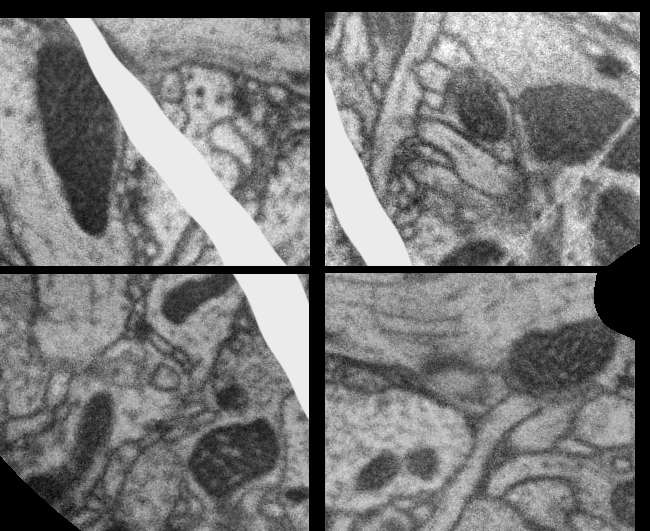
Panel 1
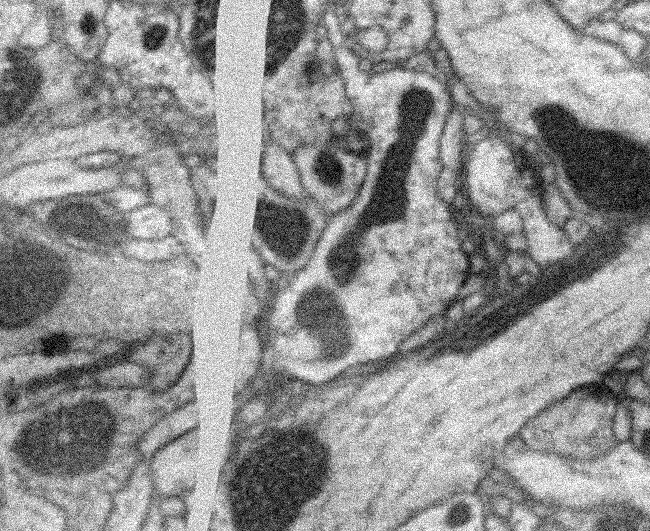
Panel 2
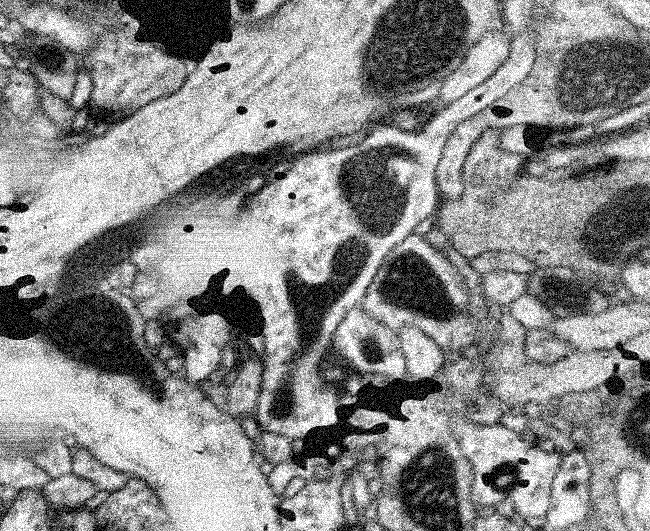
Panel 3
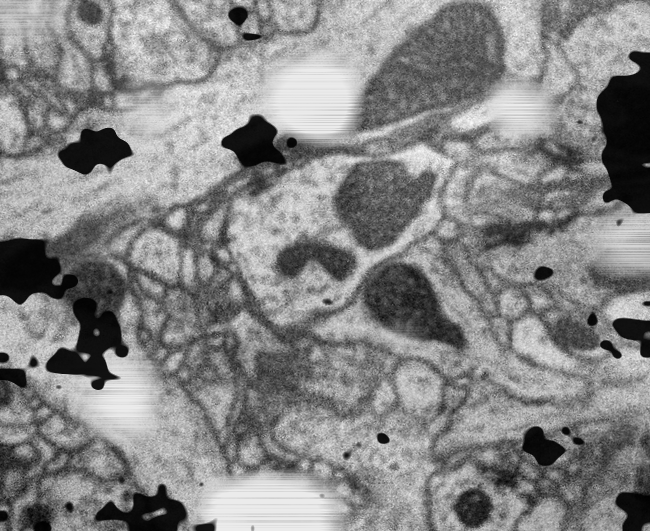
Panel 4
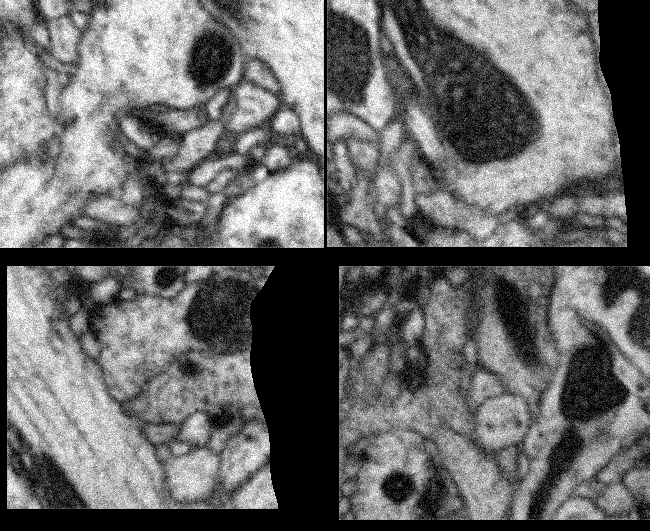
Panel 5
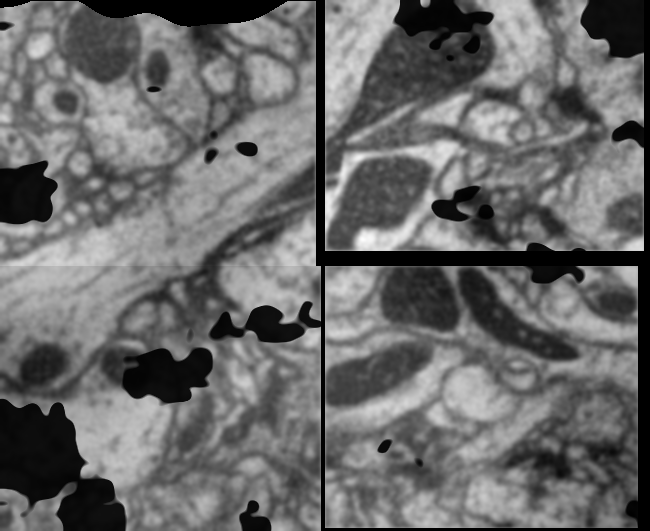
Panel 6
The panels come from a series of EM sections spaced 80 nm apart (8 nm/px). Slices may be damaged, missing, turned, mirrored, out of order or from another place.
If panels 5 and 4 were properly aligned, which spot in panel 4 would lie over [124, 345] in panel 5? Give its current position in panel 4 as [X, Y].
[155, 61]

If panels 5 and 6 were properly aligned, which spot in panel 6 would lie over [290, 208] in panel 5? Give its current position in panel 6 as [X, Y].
[269, 286]

